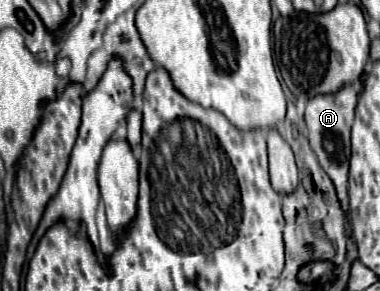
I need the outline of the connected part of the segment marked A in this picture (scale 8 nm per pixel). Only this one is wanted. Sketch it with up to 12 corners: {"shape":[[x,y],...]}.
{"shape":[[356,91],[306,105],[310,147],[344,213]]}

